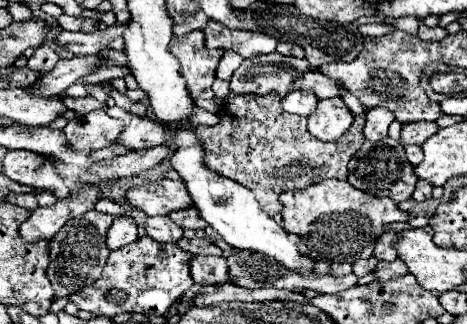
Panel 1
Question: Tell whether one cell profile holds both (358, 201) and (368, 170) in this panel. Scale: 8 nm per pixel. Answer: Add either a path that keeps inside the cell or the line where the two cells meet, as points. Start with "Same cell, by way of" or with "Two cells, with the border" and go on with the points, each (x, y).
Two cells, with the border (347, 181), (354, 188), (357, 188), (362, 192), (371, 194), (372, 196), (388, 197), (389, 199), (394, 200), (394, 202), (399, 203)

